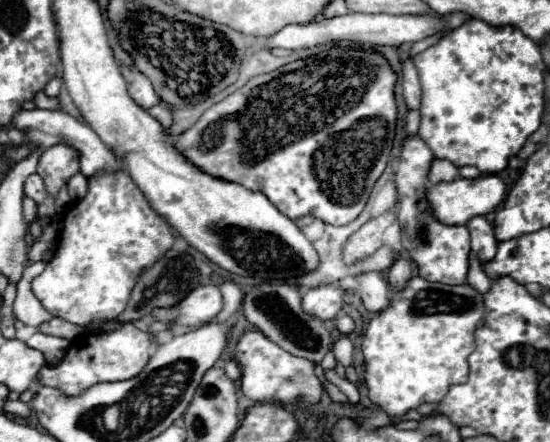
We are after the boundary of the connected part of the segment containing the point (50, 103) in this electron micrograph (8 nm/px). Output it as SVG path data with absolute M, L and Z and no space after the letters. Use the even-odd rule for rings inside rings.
M39 91L33 101L35 101L35 105L37 105L39 109L59 109L59 99L47 97L43 91Z

